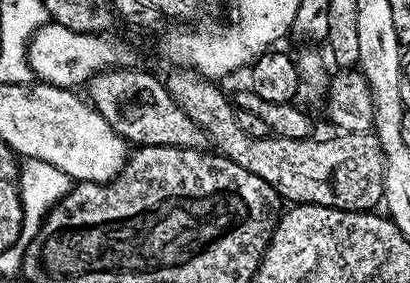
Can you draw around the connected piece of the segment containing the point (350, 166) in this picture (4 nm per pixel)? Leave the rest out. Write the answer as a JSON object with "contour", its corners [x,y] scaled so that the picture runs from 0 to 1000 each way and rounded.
{"contour":[[[446,244],[434,261],[402,265],[405,318],[429,367],[478,438],[520,509],[529,541],[605,594],[615,622],[634,622],[678,682],[680,703],[707,721],[807,728],[832,742],[902,749],[934,710],[941,569],[927,495],[907,466],[888,473],[817,470],[817,488],[766,502],[763,484],[710,488],[605,481],[571,420],[576,378],[539,318],[529,286],[498,276],[473,247]]]}

